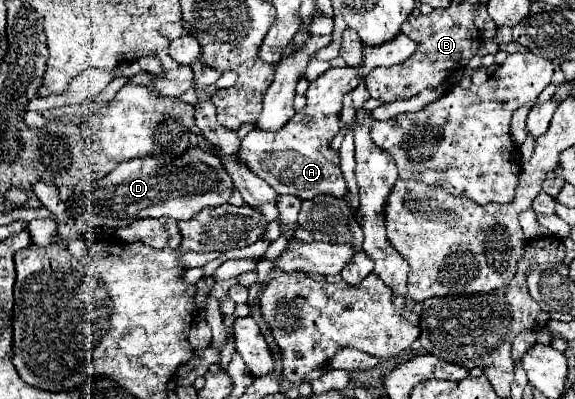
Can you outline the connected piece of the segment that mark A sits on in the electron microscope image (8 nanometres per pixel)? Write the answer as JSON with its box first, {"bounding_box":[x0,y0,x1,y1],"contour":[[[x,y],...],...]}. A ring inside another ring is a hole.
{"bounding_box":[239,68,357,206],"contour":[[[329,68],[317,80],[309,84],[307,104],[301,112],[297,112],[283,128],[275,132],[267,132],[261,128],[253,128],[239,146],[239,160],[259,178],[263,178],[269,186],[273,186],[279,194],[293,194],[301,200],[311,200],[319,194],[335,196],[337,200],[349,206],[349,190],[345,178],[339,170],[339,152],[329,144],[339,132],[339,112],[341,98],[345,92],[351,92],[357,84],[357,70]]]}

